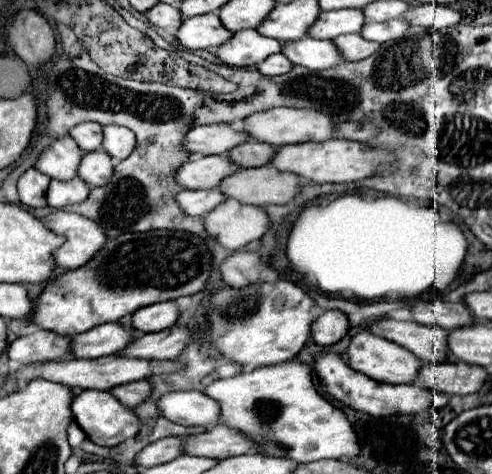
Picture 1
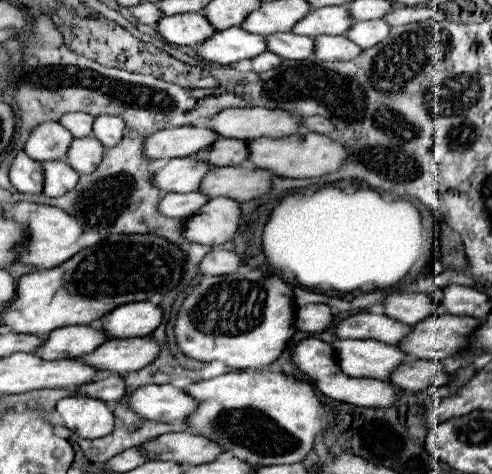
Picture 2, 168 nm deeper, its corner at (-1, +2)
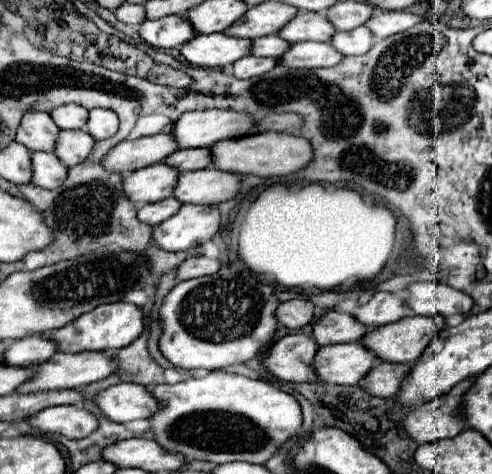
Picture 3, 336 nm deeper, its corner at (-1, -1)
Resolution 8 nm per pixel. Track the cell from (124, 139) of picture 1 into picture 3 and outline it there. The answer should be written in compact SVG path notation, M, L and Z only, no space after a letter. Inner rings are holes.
M93 109L93 111L89 111L89 121L87 121L85 129L97 141L109 139L109 137L113 137L117 133L119 119L109 109Z

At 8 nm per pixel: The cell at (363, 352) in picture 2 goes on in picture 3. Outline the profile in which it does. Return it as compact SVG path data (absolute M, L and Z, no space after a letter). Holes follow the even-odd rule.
M339 343L321 347L315 357L315 371L319 381L335 385L357 385L379 357L363 343Z

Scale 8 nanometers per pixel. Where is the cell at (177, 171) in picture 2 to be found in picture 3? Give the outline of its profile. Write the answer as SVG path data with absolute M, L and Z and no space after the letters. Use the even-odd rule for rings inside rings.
M157 163L129 173L123 181L123 189L125 189L125 195L133 199L133 203L137 205L155 203L173 195L179 175L181 173L177 173L175 167Z

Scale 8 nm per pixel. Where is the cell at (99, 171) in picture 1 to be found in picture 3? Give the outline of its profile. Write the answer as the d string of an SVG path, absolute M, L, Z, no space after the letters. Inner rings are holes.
M61 131L57 139L55 155L61 159L63 165L75 167L89 157L93 145L95 139L87 131Z

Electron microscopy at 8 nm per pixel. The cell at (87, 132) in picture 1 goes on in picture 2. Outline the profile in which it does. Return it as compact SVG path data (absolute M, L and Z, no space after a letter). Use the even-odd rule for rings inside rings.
M69 112L59 120L75 138L89 136L93 132L93 116L85 112Z

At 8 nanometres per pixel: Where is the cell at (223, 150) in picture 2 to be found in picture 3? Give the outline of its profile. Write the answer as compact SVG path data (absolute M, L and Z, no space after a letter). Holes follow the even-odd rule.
M197 147L197 149L179 149L171 157L165 159L167 165L183 171L195 171L195 169L205 169L213 161L213 155L209 147Z

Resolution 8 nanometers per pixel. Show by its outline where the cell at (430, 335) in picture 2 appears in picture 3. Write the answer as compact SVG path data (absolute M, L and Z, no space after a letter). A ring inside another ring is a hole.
M405 317L397 323L383 325L367 333L361 343L375 351L381 361L415 363L427 345L445 329L441 317Z

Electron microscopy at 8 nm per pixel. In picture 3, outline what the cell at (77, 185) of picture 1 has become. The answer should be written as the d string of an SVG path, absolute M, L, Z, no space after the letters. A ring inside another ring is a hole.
M33 153L33 185L57 189L67 179L67 167L53 153Z

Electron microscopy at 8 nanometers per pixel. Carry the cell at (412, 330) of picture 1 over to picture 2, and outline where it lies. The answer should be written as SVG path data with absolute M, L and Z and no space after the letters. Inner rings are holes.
M357 312L335 326L337 338L371 338L385 344L397 344L411 328L383 314Z

